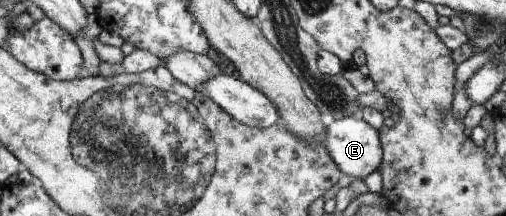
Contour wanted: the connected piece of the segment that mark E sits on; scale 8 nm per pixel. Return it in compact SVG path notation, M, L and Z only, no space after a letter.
M346 117L335 120L326 130L324 146L341 173L364 180L380 169L383 164L383 144L380 142L380 135L377 134L375 127L370 126L360 117Z

